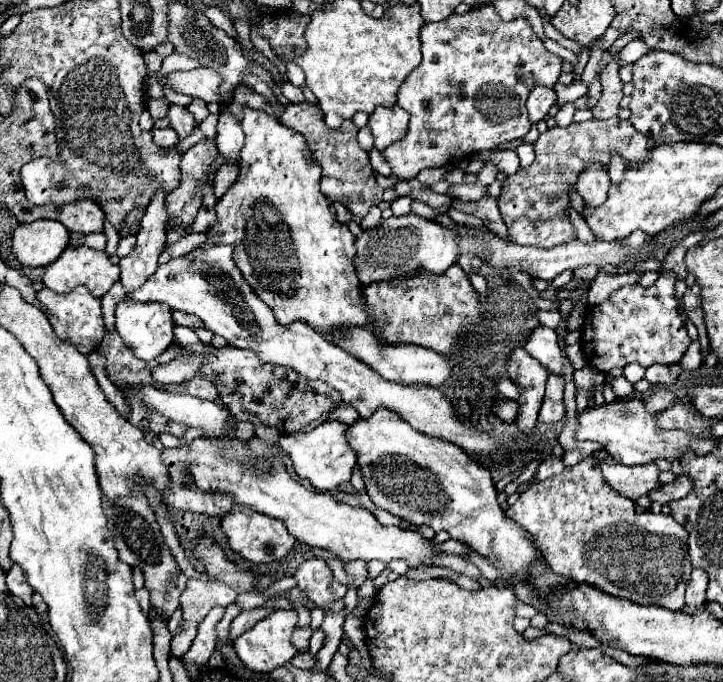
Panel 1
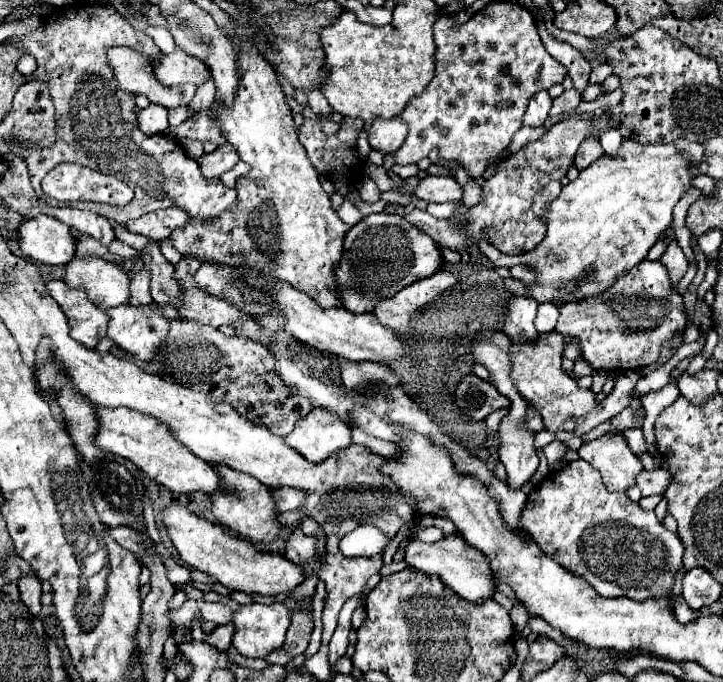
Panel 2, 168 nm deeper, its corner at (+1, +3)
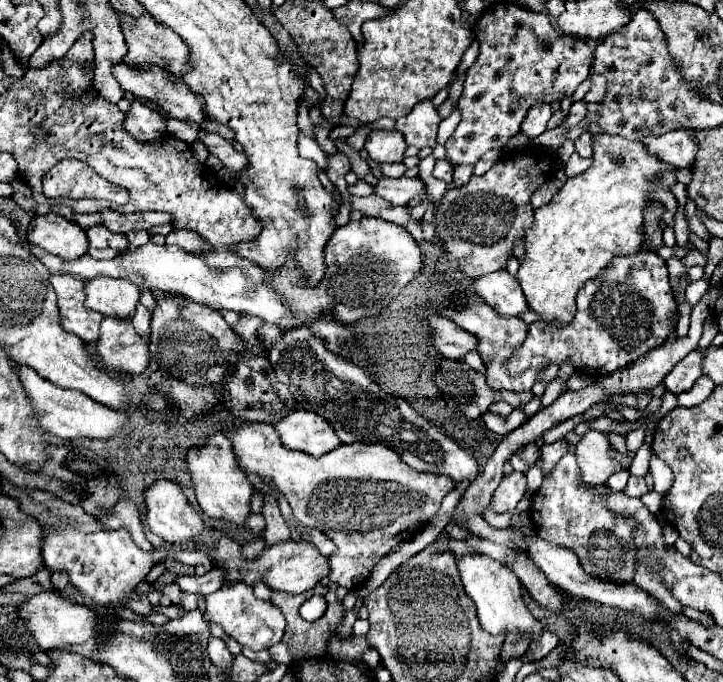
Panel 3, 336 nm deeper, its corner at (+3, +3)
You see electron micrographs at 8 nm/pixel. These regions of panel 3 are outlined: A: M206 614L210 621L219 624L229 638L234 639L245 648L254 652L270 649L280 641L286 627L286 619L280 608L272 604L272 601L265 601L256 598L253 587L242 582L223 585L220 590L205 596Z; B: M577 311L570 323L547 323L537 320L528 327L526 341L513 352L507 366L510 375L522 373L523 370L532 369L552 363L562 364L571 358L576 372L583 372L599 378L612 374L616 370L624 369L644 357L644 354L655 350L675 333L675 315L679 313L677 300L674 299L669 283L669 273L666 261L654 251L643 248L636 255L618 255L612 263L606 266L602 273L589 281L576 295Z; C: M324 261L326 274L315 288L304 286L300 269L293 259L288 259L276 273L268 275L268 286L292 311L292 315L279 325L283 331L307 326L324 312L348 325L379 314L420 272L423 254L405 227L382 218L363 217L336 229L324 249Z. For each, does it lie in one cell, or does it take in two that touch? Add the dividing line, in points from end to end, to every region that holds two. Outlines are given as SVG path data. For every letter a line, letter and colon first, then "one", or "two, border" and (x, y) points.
A: one
B: one
C: one

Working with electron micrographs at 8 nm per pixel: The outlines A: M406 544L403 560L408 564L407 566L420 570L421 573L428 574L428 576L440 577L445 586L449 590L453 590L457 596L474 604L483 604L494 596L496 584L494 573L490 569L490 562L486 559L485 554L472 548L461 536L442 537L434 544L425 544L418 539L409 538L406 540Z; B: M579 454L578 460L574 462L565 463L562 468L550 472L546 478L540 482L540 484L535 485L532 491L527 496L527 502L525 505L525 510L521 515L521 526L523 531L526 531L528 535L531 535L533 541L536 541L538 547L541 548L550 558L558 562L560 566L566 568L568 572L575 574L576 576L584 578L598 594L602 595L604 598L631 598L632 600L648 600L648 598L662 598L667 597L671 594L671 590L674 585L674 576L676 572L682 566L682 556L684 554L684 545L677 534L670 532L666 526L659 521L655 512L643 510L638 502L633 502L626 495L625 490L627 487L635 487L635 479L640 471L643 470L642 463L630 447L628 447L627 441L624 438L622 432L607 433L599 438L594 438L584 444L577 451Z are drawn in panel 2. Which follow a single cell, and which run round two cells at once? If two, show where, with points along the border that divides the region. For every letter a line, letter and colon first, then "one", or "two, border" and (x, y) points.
A: one
B: two, border (579, 458), (582, 457), (598, 473), (602, 484), (609, 491), (624, 491)

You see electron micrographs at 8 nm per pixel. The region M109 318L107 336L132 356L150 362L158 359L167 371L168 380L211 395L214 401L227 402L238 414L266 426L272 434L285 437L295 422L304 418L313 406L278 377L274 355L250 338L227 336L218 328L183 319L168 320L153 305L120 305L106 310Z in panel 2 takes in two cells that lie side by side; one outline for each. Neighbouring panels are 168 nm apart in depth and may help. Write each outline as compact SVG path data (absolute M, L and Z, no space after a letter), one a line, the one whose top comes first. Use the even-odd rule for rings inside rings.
M125 304L109 308L106 315L109 318L107 336L115 345L142 361L150 362L156 359L157 351L170 329L170 321L162 316L161 311L155 309L153 305L134 307Z
M183 319L170 320L170 329L156 358L167 371L168 380L191 388L193 392L211 395L214 401L227 402L238 414L266 426L272 434L285 437L295 422L304 418L313 406L278 377L274 355L250 338L227 336L218 328Z

